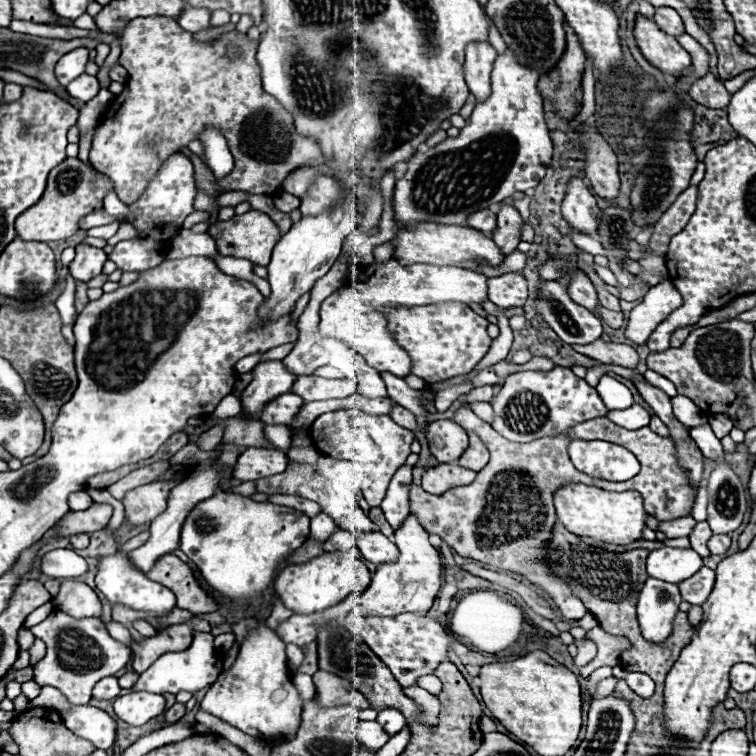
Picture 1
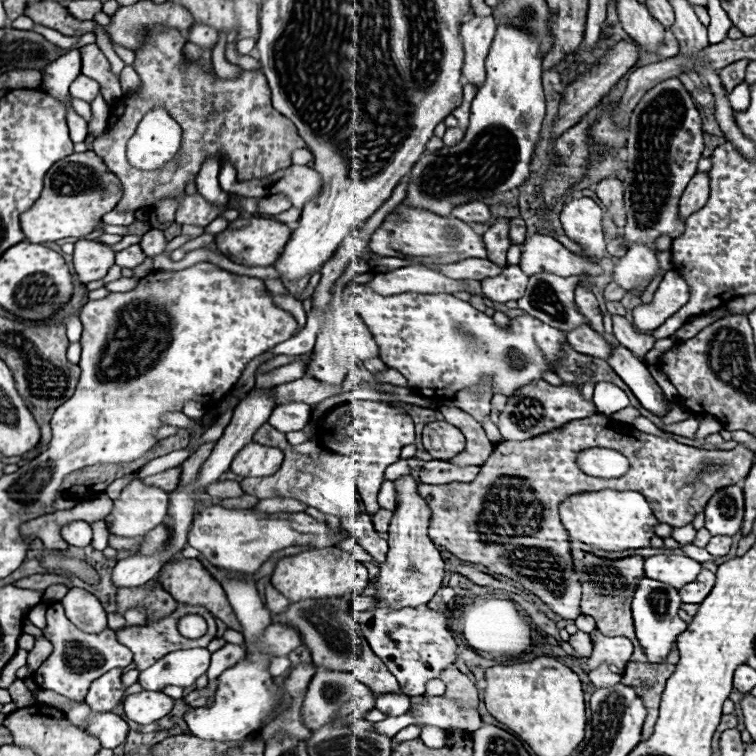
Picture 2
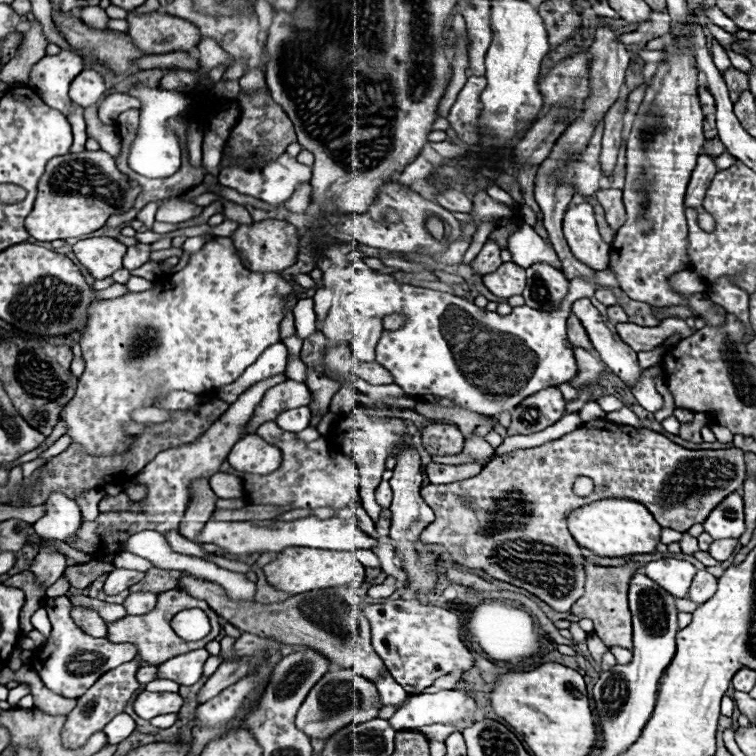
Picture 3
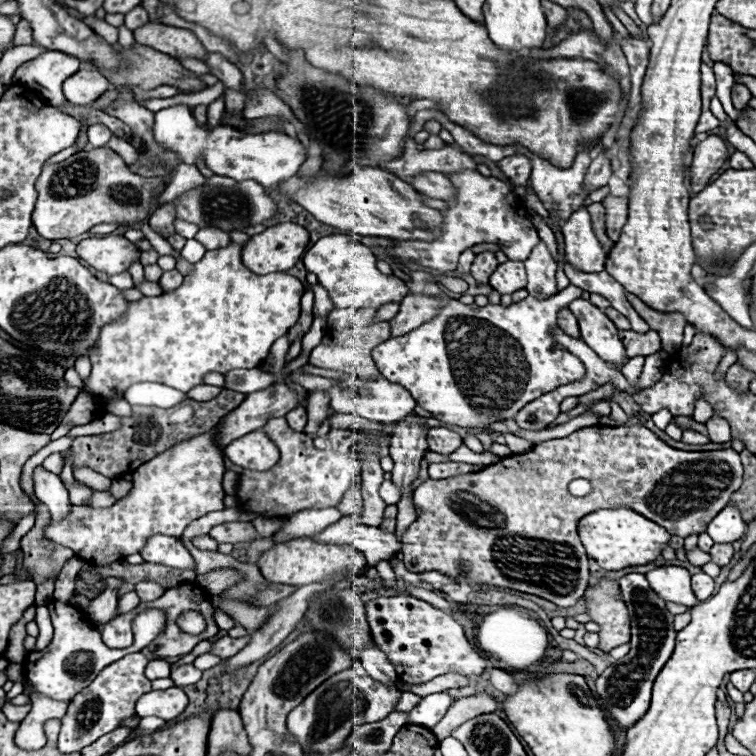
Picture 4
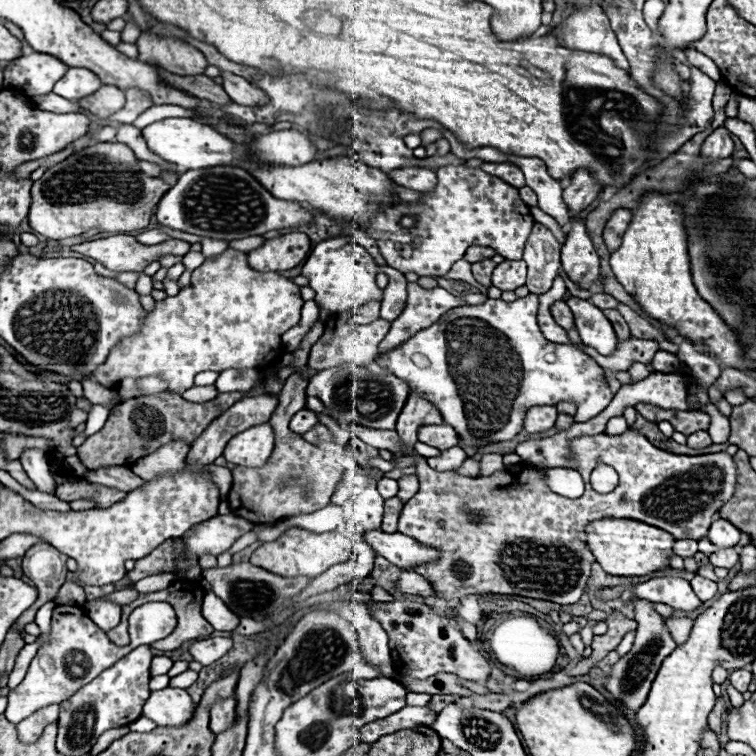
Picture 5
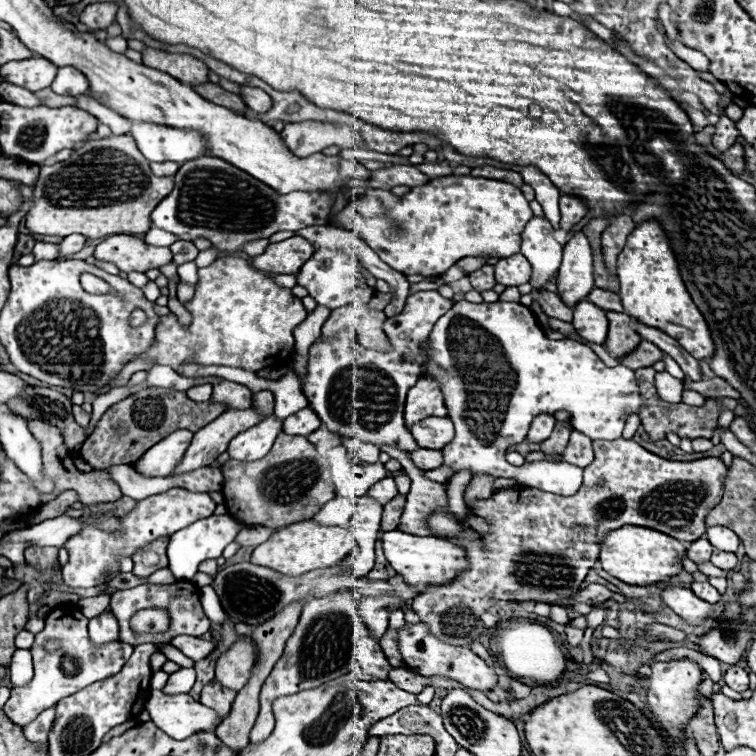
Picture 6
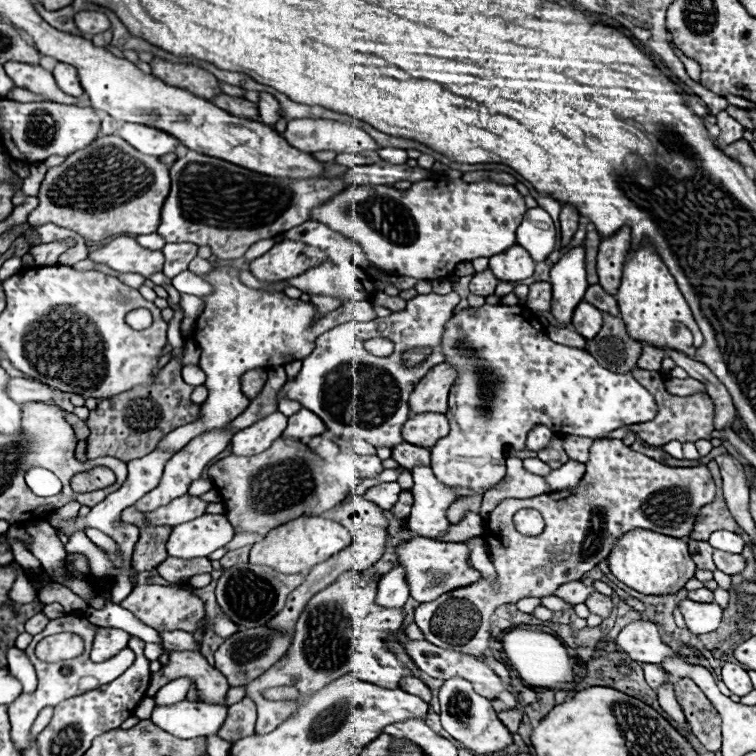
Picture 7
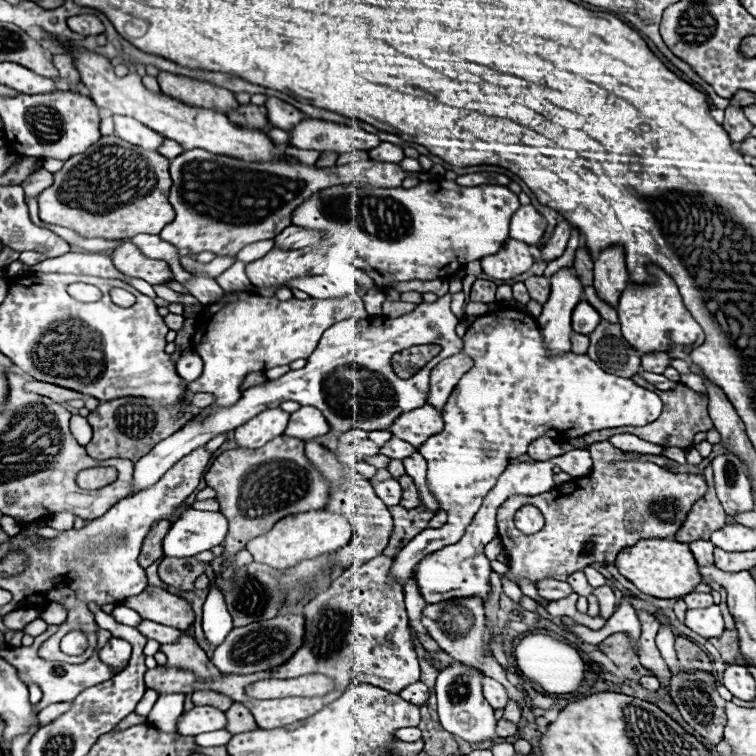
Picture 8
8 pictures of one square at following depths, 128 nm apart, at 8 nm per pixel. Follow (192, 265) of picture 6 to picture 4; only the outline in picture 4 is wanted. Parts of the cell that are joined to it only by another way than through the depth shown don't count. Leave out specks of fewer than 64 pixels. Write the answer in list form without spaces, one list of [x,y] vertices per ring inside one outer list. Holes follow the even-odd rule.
[[[192,238],[192,240],[186,240],[184,250],[182,250],[182,256],[184,256],[190,264],[194,264],[194,262],[198,262],[198,260],[204,256],[204,252],[206,252],[206,248]]]

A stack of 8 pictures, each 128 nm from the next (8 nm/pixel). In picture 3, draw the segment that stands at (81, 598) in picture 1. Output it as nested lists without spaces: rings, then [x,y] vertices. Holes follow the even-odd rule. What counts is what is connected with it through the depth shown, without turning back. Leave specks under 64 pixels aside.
[[[72,606],[70,614],[72,614],[72,620],[76,622],[76,626],[80,626],[80,630],[84,630],[86,634],[96,636],[96,638],[106,636],[106,622],[98,616],[98,612],[94,612],[90,608],[82,608],[82,606]]]

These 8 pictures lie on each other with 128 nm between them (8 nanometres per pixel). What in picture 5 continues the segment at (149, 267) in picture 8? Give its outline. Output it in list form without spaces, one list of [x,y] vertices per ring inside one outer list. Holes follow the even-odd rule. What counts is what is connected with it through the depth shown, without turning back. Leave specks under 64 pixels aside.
[[[116,234],[110,238],[76,244],[72,246],[72,250],[94,258],[112,272],[142,272],[150,262],[158,260],[164,254],[184,256],[190,250],[190,244],[184,240],[166,240],[164,244],[144,246],[138,244],[134,236]]]

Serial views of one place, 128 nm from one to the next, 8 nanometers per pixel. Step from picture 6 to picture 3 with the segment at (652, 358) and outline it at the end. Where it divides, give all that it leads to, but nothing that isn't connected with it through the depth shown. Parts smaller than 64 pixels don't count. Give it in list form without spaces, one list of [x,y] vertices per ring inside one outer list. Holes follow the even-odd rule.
[[[664,318],[654,328],[644,328],[644,326],[638,326],[638,324],[632,324],[632,322],[624,322],[624,324],[616,324],[616,330],[618,330],[620,338],[632,350],[636,350],[636,352],[648,352],[648,350],[654,350],[656,346],[660,346],[672,334],[680,334],[682,338],[688,338],[692,332],[704,326],[706,326],[706,322],[700,318],[696,318],[694,329],[690,328],[684,320]]]

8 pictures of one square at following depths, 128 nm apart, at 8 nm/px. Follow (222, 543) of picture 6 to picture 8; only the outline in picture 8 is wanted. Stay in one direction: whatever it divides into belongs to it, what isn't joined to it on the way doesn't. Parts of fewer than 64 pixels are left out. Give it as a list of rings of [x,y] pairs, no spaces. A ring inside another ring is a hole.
[[[190,508],[184,518],[172,524],[164,538],[166,556],[190,558],[220,546],[228,534],[228,520],[220,512]]]

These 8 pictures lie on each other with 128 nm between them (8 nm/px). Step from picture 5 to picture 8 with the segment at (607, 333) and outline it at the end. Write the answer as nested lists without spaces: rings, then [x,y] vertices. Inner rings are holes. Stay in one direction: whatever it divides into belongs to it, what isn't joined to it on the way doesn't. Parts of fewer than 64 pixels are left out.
[[[580,302],[572,314],[572,328],[578,334],[592,334],[592,330],[596,330],[596,326],[600,324],[600,320],[602,320],[600,314],[596,314],[596,310],[588,306],[588,302]]]

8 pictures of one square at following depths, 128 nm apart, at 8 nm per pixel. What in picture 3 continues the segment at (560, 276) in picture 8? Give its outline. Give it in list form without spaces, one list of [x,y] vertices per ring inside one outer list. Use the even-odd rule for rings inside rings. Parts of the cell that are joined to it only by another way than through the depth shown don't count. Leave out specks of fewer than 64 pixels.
[[[588,202],[574,204],[564,214],[564,236],[574,256],[592,270],[604,270],[610,262],[610,246],[602,242],[594,208]]]

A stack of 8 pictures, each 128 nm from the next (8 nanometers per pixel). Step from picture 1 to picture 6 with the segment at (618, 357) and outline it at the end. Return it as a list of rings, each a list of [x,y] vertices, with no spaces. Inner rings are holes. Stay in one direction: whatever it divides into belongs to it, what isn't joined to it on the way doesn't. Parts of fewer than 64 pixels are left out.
[[[538,290],[534,292],[534,300],[540,302],[542,310],[550,316],[550,318],[558,318],[564,322],[572,322],[572,308],[568,308],[558,294],[548,292],[548,290]]]

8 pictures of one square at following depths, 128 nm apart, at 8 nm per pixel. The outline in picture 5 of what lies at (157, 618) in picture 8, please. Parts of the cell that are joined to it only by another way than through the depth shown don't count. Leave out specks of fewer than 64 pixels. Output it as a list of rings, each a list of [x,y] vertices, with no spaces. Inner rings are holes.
[[[178,578],[178,580],[170,586],[170,588],[162,590],[162,592],[154,592],[154,594],[140,594],[140,598],[138,598],[138,600],[134,600],[134,602],[132,602],[132,604],[128,604],[128,606],[122,606],[122,620],[120,620],[120,624],[118,624],[116,628],[108,630],[108,632],[106,632],[106,636],[108,636],[108,640],[110,640],[110,642],[114,642],[116,646],[126,646],[126,644],[128,644],[126,620],[128,620],[130,612],[132,612],[134,608],[138,608],[138,606],[146,604],[146,602],[166,602],[166,604],[170,604],[170,606],[174,608],[176,618],[178,618],[178,624],[176,624],[174,632],[172,632],[168,638],[164,638],[164,640],[160,640],[160,642],[154,642],[154,644],[152,644],[152,648],[162,650],[162,652],[178,650],[182,644],[186,644],[186,642],[190,642],[190,640],[196,640],[196,638],[200,638],[200,636],[210,636],[210,634],[214,632],[214,628],[212,628],[212,626],[210,626],[210,624],[202,618],[202,614],[200,614],[204,594],[206,594],[206,590],[200,586],[200,582],[196,582],[196,580],[186,580],[186,578]]]

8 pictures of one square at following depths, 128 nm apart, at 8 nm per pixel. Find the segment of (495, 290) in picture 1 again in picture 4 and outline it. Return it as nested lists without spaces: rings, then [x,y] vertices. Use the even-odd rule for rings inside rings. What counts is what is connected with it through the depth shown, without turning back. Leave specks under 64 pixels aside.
[[[504,262],[496,268],[496,272],[490,276],[488,284],[500,292],[500,294],[512,294],[516,290],[526,288],[526,270],[524,262]]]

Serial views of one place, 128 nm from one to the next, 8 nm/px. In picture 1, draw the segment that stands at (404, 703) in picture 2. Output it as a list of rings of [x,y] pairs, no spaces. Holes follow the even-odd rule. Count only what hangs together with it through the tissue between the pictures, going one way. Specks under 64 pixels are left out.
[[[394,708],[380,710],[380,712],[378,712],[376,722],[378,722],[378,724],[382,724],[382,728],[386,730],[386,734],[388,734],[388,736],[398,734],[398,732],[400,732],[400,730],[406,726],[404,716],[402,716],[398,710],[394,710]]]

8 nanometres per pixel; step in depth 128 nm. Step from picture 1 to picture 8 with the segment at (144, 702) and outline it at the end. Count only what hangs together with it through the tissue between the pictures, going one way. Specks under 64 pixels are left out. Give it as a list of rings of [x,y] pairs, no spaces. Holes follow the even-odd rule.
[[[194,706],[192,710],[182,712],[176,722],[176,732],[182,736],[196,736],[222,728],[226,728],[226,716],[212,706]]]

